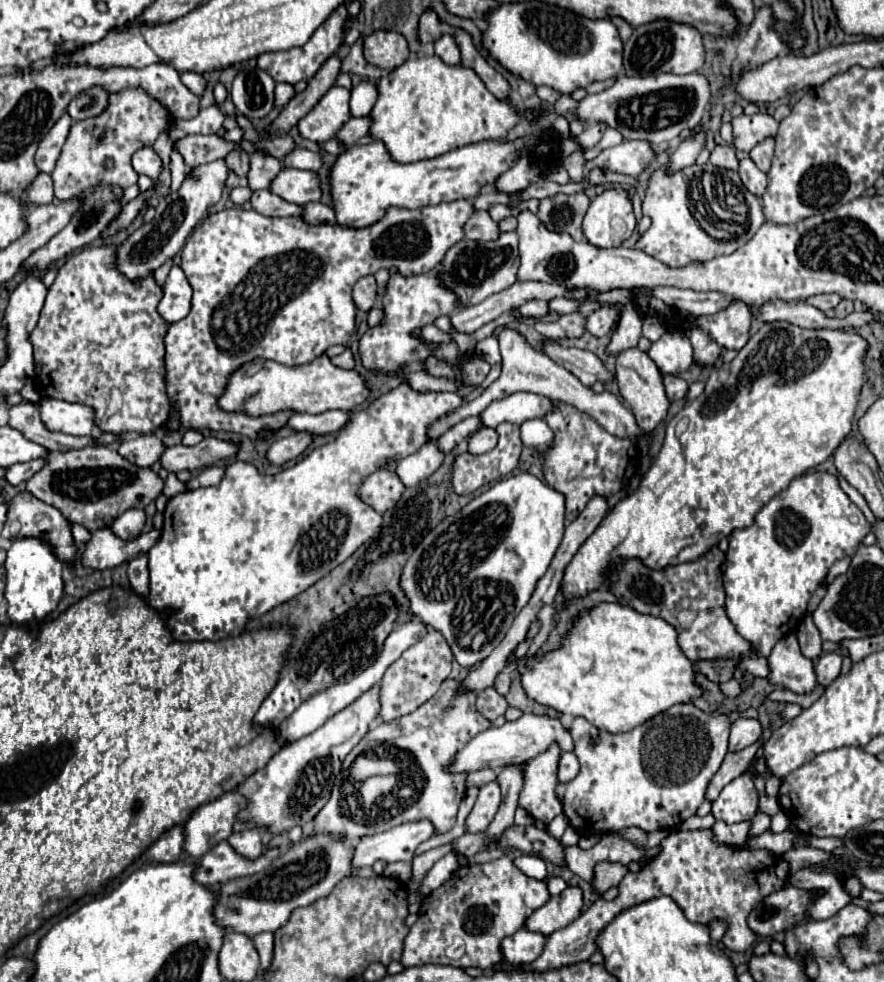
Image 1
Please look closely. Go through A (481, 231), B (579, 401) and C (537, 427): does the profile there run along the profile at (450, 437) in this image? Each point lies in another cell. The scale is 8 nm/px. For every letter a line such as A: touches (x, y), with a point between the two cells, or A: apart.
A: apart
B: touches (456, 423)
C: apart

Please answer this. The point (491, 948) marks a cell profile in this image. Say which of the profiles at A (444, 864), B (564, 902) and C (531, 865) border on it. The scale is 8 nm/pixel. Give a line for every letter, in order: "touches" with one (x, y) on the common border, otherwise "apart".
A: touches (443, 883)
B: touches (534, 911)
C: touches (525, 873)

